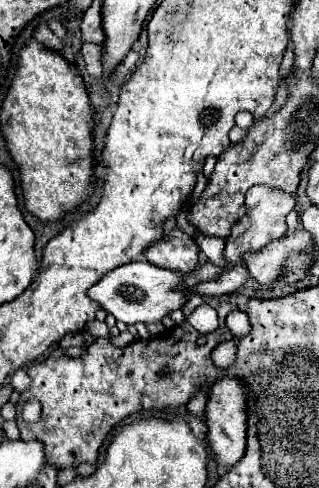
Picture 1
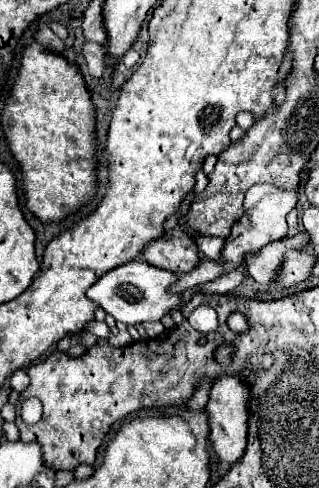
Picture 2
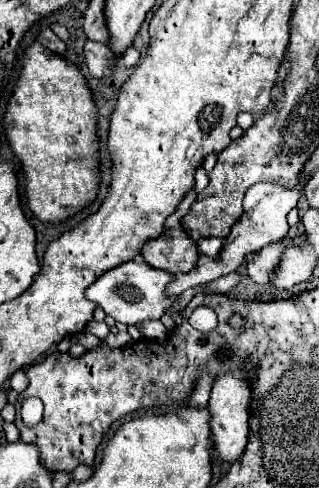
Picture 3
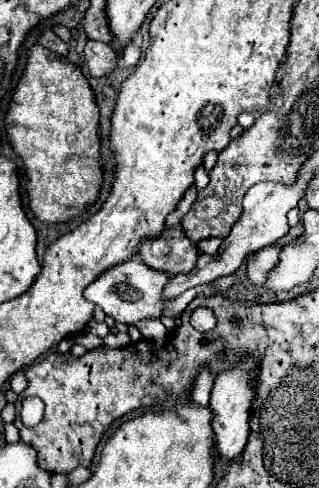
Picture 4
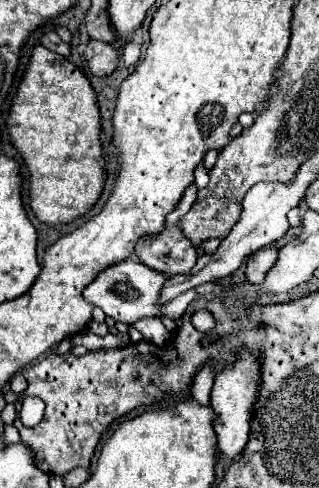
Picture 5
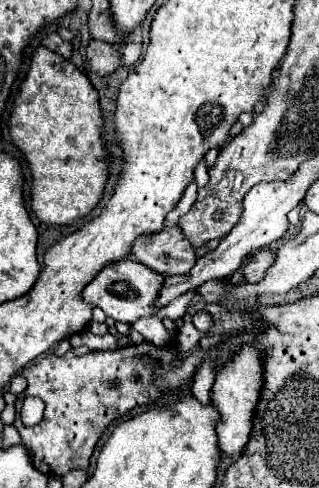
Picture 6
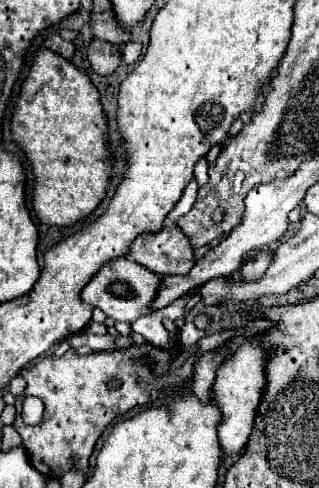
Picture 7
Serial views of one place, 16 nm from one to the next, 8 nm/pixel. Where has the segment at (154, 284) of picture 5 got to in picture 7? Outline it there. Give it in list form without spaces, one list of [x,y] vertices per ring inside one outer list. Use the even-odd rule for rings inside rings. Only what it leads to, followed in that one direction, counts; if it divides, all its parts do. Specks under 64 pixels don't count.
[[[128,258],[112,260],[100,268],[100,272],[84,286],[82,300],[98,306],[106,316],[110,316],[116,322],[134,322],[140,316],[148,316],[154,312],[152,300],[156,298],[156,288],[160,288],[162,276],[156,276],[154,272],[148,272],[142,268],[142,264],[136,264]]]

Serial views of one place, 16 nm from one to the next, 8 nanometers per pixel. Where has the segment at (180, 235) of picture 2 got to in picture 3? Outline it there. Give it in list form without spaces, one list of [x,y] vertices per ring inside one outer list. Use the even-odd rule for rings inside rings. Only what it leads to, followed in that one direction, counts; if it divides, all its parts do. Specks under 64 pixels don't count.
[[[178,226],[164,232],[160,238],[146,242],[140,254],[144,262],[148,262],[150,266],[178,274],[178,272],[190,272],[196,266],[198,246]]]

